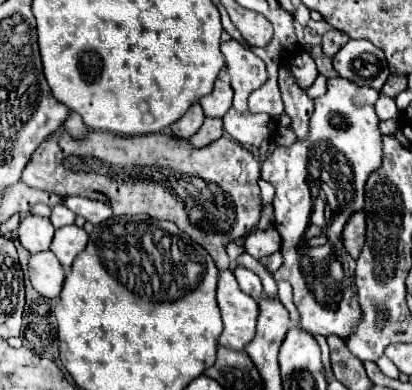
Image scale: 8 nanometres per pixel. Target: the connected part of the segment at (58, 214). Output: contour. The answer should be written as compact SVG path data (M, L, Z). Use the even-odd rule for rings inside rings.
M62 204L54 206L54 208L52 208L52 214L50 214L50 222L54 224L54 228L60 228L60 226L64 226L64 224L72 224L74 218L76 218L76 214L70 212L70 210L68 210L66 206L62 206Z

